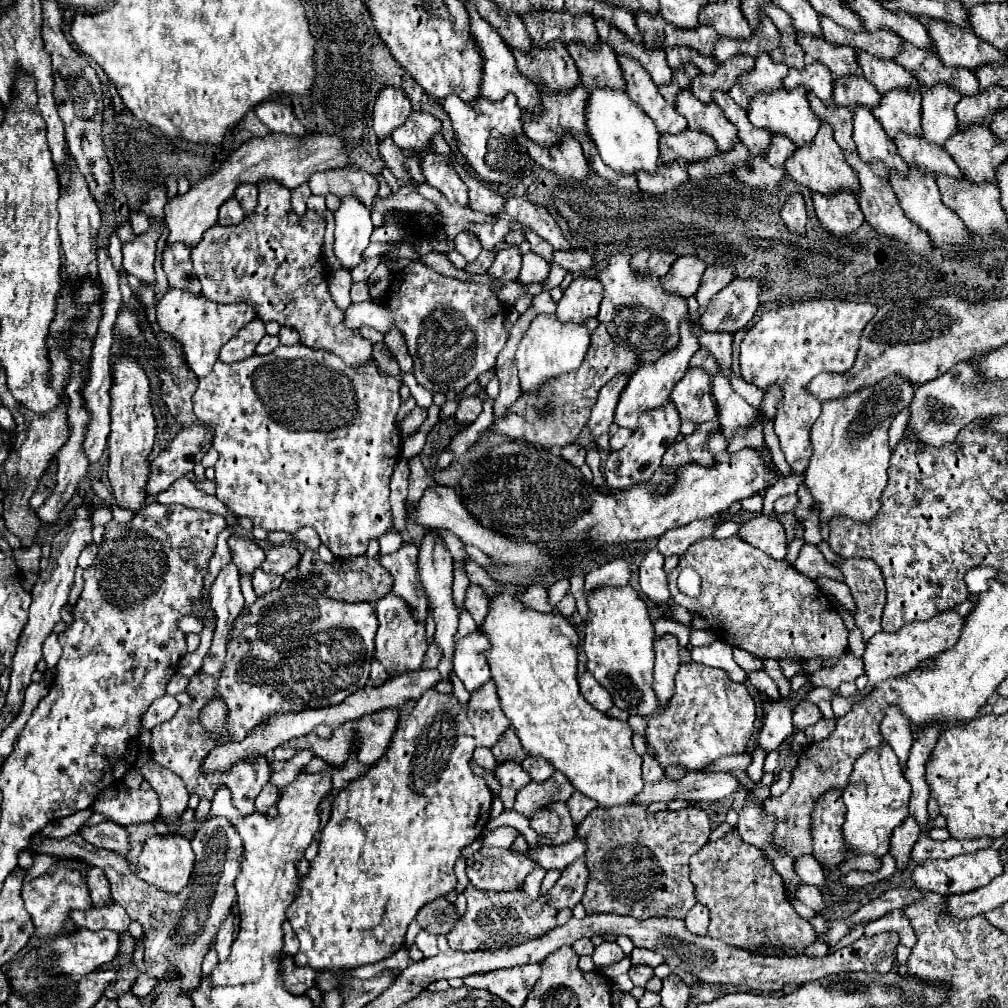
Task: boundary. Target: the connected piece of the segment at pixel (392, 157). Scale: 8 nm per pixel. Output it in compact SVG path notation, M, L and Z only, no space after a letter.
M390 135L384 137L382 141L384 141L384 145L380 145L380 155L382 155L384 163L390 167L390 171L394 173L394 177L396 177L400 183L406 183L408 173L406 173L406 169L404 169L404 155L402 155L400 147L394 145L394 141L392 141Z

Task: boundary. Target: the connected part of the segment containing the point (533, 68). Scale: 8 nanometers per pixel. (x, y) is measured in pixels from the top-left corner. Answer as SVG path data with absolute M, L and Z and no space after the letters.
M552 41L546 47L532 47L530 53L512 49L516 57L516 67L524 77L532 79L536 85L546 85L552 91L572 89L578 83L578 69L570 53L560 45L560 41Z

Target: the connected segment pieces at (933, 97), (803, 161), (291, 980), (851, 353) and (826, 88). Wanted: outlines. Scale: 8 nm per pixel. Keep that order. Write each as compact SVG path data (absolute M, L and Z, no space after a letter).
M932 85L922 89L922 137L936 143L944 145L948 137L952 137L958 131L958 121L956 121L956 101L962 95L952 89L950 85Z
M820 121L820 129L818 129L816 137L812 139L812 143L804 145L804 147L798 147L788 157L788 161L784 163L784 169L792 179L806 185L810 191L820 191L820 193L828 195L828 193L834 193L834 191L838 191L842 187L850 189L854 193L858 193L858 189L860 189L860 185L856 185L856 173L846 163L844 155L842 155L842 149L836 145L836 141L832 137L830 125L824 123L824 121Z
M284 957L280 959L280 971L282 971L282 979L284 979L284 985L286 989L292 993L292 995L304 995L310 987L316 985L316 971L306 967L304 973L300 973L300 969L294 965L294 959L292 957Z
M814 299L814 301L798 301L780 309L772 309L762 313L760 321L746 333L740 345L740 371L742 379L760 387L762 391L768 391L770 385L782 387L782 399L778 401L777 414L774 418L774 431L780 439L780 447L786 455L788 465L796 473L804 473L808 467L808 461L812 457L812 443L810 443L810 429L814 421L820 417L820 401L806 391L808 383L824 373L846 373L852 369L858 347L860 347L860 335L864 327L870 323L870 319L876 315L876 305L872 303L852 303L842 299Z
M808 61L804 69L790 69L784 79L784 87L794 89L796 85L804 85L808 91L814 91L824 103L832 101L832 75L820 61Z

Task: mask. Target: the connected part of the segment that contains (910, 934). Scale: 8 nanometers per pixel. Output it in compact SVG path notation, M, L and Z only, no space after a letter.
M896 909L896 911L890 911L886 913L884 917L872 921L870 925L864 927L864 933L870 937L870 935L876 935L876 933L882 933L882 931L896 931L902 939L902 943L906 947L914 947L916 943L916 935L914 935L914 929L910 925L910 919L904 915L902 909Z

